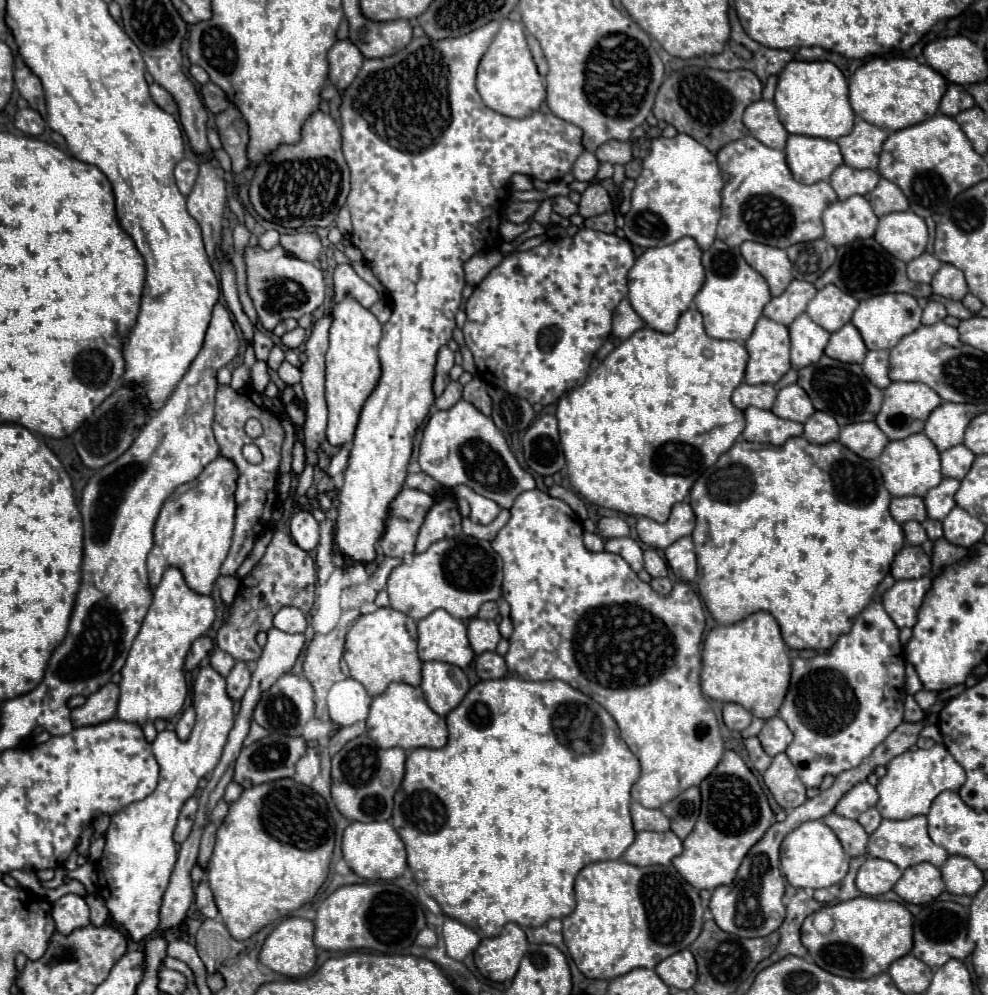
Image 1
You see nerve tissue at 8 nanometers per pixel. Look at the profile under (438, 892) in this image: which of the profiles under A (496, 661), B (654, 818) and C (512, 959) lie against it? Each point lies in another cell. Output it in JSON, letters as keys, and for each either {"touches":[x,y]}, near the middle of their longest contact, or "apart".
{"A":{"touches":[494,678]},"B":{"touches":[631,819]},"C":{"touches":[503,928]}}

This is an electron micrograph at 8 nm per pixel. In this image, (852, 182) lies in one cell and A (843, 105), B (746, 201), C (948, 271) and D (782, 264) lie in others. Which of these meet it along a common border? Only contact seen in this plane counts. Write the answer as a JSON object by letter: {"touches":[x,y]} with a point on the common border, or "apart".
{"A":"apart","B":{"touches":[833,189]},"C":"apart","D":"apart"}

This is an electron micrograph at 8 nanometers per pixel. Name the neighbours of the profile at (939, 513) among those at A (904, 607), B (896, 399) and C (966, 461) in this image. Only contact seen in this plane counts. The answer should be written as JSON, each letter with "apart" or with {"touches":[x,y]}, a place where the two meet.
{"A":"apart","B":"apart","C":{"touches":[951,477]}}

